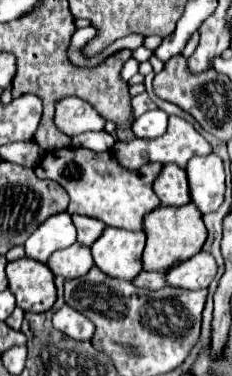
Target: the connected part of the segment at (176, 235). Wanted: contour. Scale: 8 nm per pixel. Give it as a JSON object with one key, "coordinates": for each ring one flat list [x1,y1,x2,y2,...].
{"coordinates":[[185,204,179,208,159,206,157,210,153,210,153,214,149,212,149,216,145,216,143,230,147,234,147,244,143,252,143,270,155,270,155,272,167,272,173,266,189,260,191,256,201,252,207,240,207,228,203,224,203,216,193,204]]}

